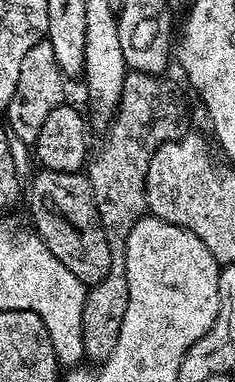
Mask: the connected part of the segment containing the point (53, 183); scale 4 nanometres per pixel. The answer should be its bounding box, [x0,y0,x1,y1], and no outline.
[27,170,112,286]

